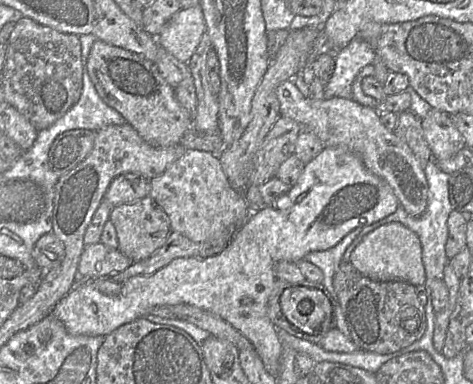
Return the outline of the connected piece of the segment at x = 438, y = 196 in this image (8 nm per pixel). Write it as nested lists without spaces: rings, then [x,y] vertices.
[[[431,158],[427,163],[424,164],[424,172],[428,182],[428,205],[425,212],[418,217],[413,217],[407,214],[405,209],[399,205],[397,210],[390,214],[389,216],[369,225],[362,227],[362,230],[358,237],[349,245],[346,249],[343,259],[344,261],[349,261],[349,258],[356,248],[356,246],[362,241],[362,239],[368,235],[370,232],[379,228],[382,225],[399,222],[415,232],[420,239],[422,247],[422,261],[425,268],[425,287],[427,290],[427,301],[432,301],[432,294],[430,290],[430,284],[433,280],[439,279],[443,280],[444,278],[444,267],[449,262],[448,257],[446,256],[445,245],[448,237],[448,226],[447,220],[450,212],[452,212],[453,207],[449,199],[449,177],[450,175],[443,172],[437,165],[436,161]]]

